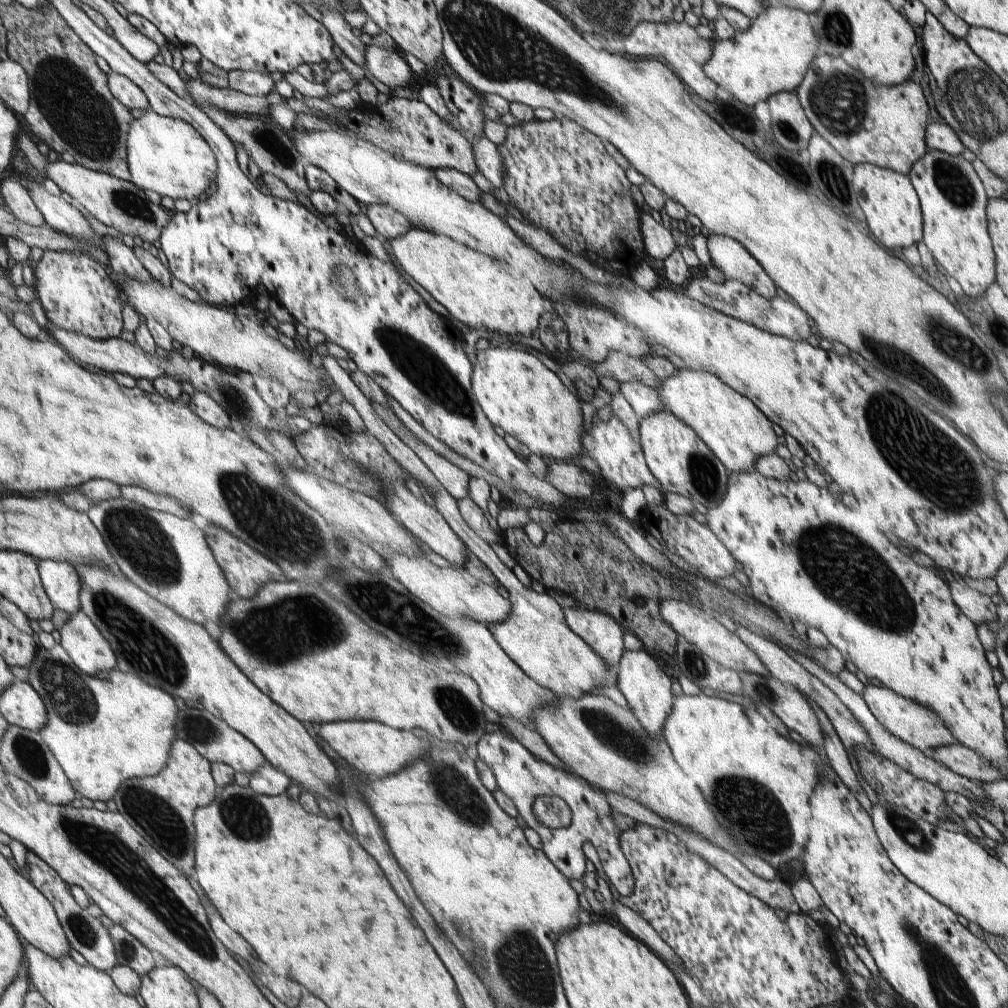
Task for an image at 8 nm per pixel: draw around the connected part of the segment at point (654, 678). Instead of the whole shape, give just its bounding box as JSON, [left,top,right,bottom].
[615,650,671,740]

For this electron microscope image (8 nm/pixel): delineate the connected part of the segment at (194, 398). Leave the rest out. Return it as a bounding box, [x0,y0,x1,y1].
[187,388,231,428]

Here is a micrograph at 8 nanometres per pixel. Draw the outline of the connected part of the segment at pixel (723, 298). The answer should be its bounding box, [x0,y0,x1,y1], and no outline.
[683,276,813,342]

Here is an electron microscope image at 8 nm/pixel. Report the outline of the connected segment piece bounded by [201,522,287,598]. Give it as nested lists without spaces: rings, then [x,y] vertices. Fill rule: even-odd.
[[[201,522],[201,530],[203,530],[203,536],[205,536],[205,540],[207,540],[209,548],[211,548],[211,556],[215,556],[215,564],[219,564],[219,568],[223,570],[223,576],[225,576],[227,586],[231,588],[233,596],[237,596],[237,598],[251,598],[255,594],[255,590],[259,590],[259,586],[263,586],[265,582],[287,580],[283,570],[279,568],[279,564],[275,564],[267,556],[261,556],[259,552],[255,552],[255,548],[247,546],[235,534],[223,530],[221,526],[215,528],[209,522]]]

